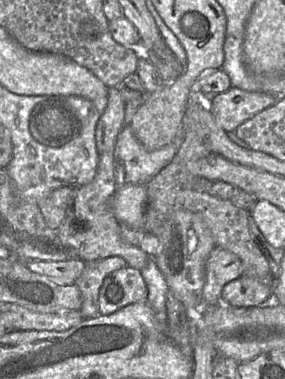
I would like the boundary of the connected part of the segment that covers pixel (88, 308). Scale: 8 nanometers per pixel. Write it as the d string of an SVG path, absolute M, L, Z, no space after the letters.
M117 256L86 263L82 274L75 281L83 299L79 311L84 318L100 315L99 293L105 278L126 266L128 266L127 262Z

